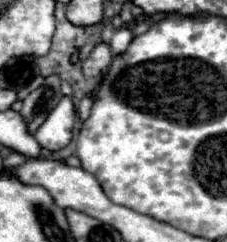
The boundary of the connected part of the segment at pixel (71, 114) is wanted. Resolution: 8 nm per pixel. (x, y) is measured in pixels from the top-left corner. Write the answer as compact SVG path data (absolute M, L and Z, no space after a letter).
M64 96L48 114L46 122L36 130L36 142L48 150L62 150L72 140L76 122L76 108L70 96Z

